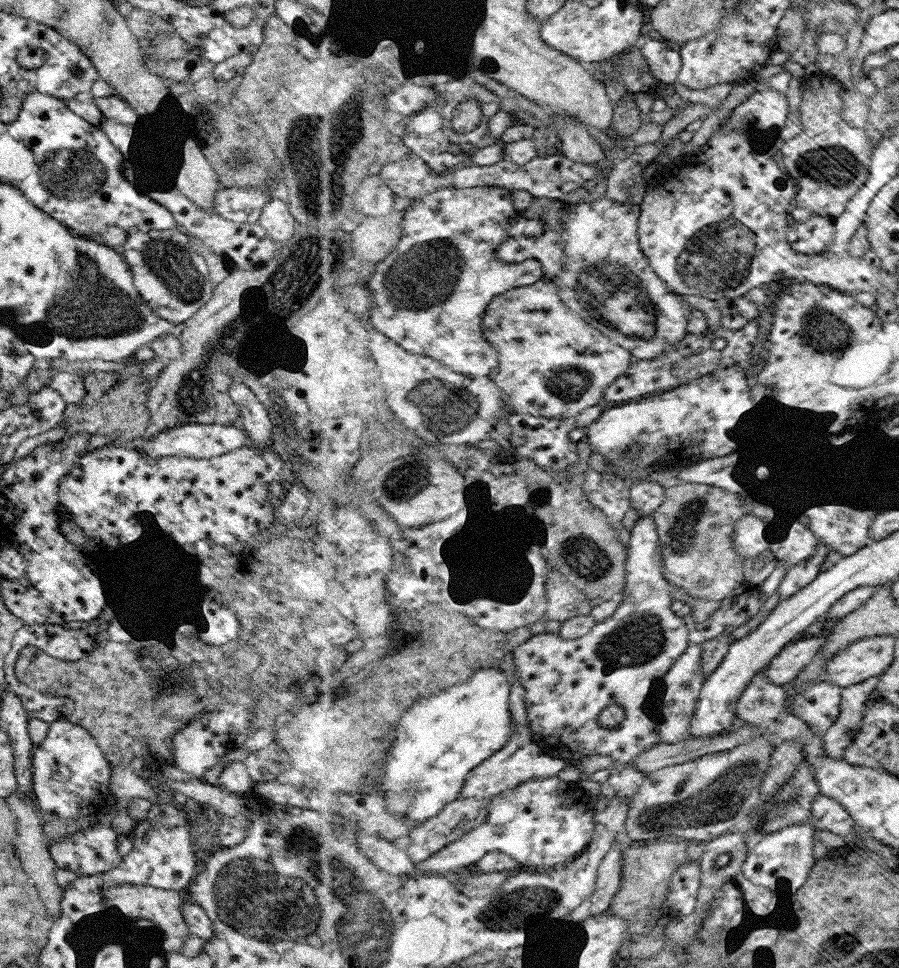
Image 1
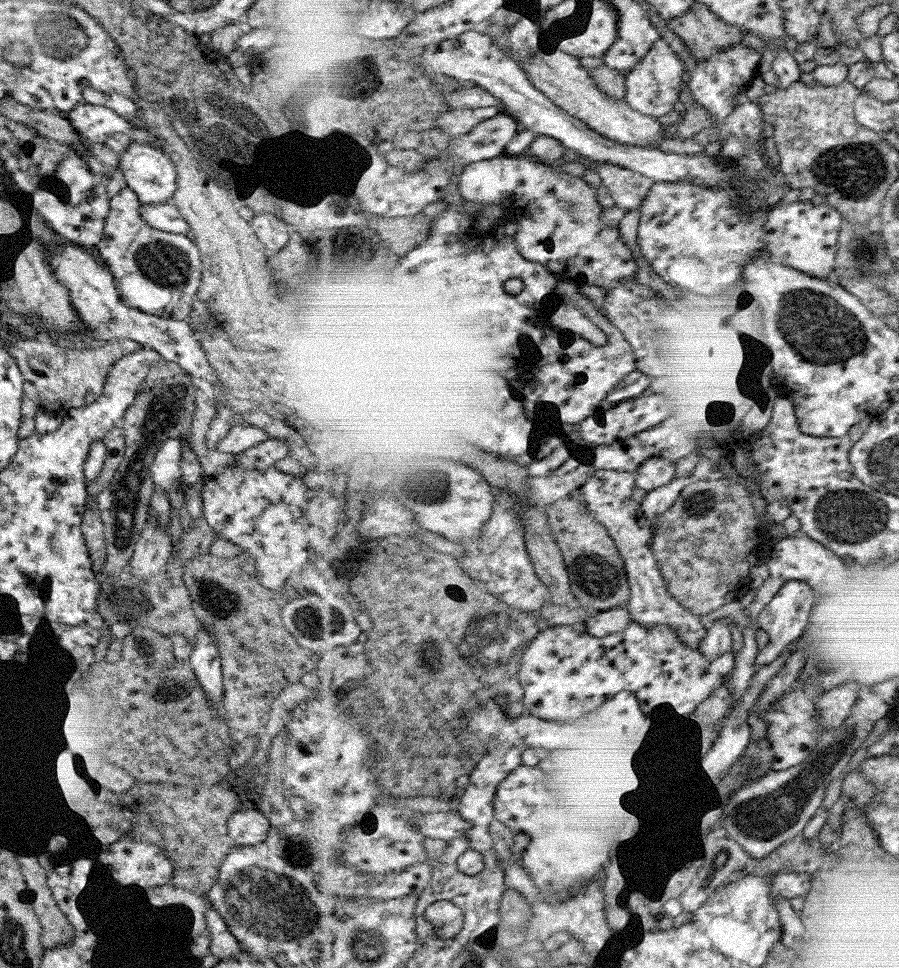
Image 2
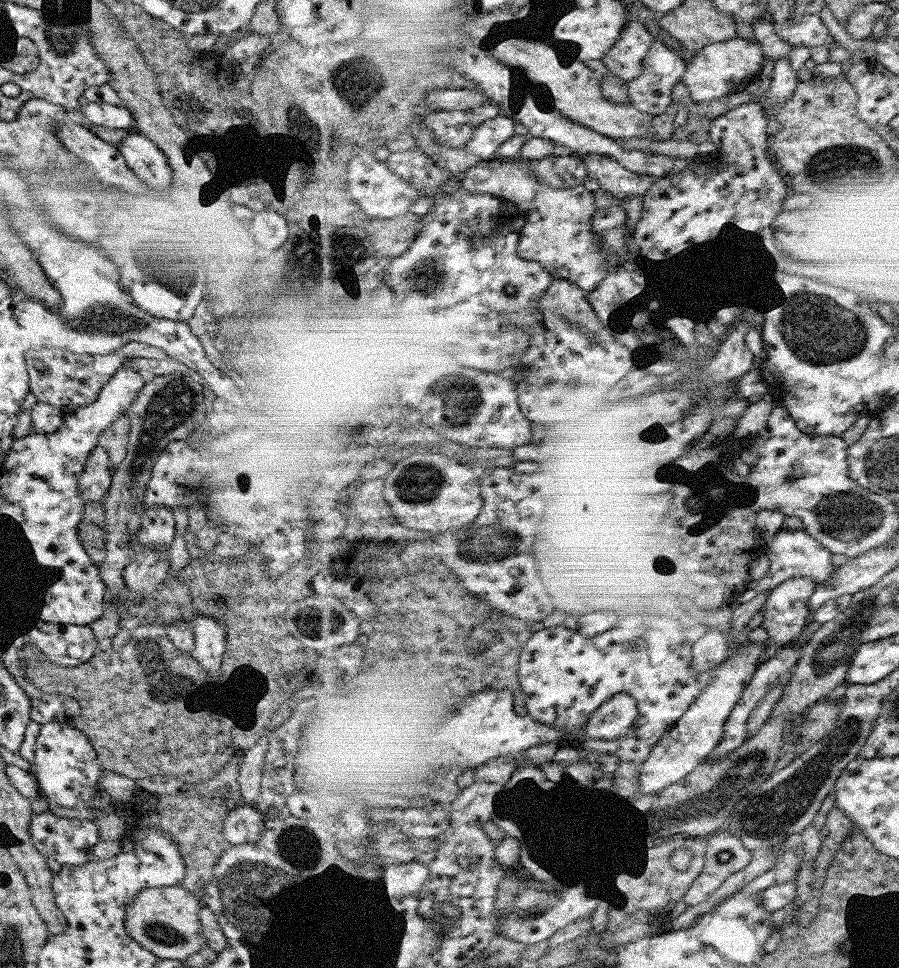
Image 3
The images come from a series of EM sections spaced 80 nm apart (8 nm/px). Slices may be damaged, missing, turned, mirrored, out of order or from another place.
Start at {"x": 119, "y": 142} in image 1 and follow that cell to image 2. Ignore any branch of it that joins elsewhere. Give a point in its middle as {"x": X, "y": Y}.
{"x": 148, "y": 172}

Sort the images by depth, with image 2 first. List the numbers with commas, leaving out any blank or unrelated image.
2, 3, 1

